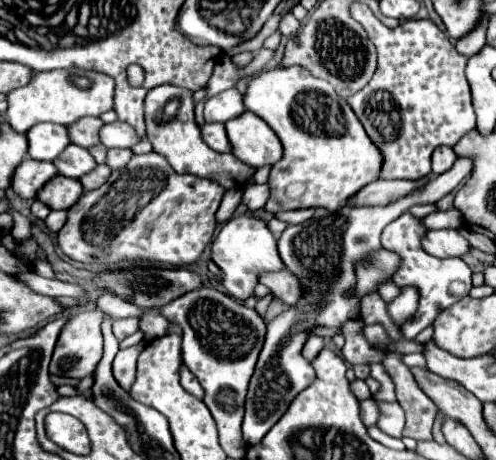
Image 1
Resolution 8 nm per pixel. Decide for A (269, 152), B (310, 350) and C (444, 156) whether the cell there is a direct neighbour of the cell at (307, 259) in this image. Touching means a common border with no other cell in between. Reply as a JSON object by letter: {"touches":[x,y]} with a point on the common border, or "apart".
{"A":"apart","B":{"touches":[302,349]},"C":{"touches":[447,170]}}

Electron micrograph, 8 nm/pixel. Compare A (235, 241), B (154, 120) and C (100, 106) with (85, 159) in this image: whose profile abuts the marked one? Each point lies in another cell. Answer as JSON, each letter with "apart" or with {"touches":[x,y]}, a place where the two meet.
{"A":"apart","B":"apart","C":"apart"}

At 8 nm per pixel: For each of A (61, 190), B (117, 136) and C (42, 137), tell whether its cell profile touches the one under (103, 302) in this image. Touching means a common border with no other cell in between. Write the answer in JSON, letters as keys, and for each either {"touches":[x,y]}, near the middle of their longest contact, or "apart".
{"A":"apart","B":"apart","C":"apart"}

